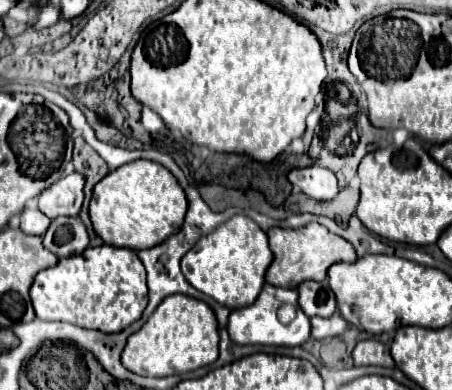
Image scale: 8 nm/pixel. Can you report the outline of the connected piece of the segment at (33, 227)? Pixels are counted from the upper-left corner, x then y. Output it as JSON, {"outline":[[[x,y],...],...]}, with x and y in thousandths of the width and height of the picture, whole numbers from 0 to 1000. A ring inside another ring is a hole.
{"outline":[[[80,508],[62,513],[53,538],[44,544],[44,585],[58,600],[93,605],[97,590],[106,590],[106,579],[111,579],[111,559],[97,559],[97,549],[88,544],[88,533],[80,523]]]}

